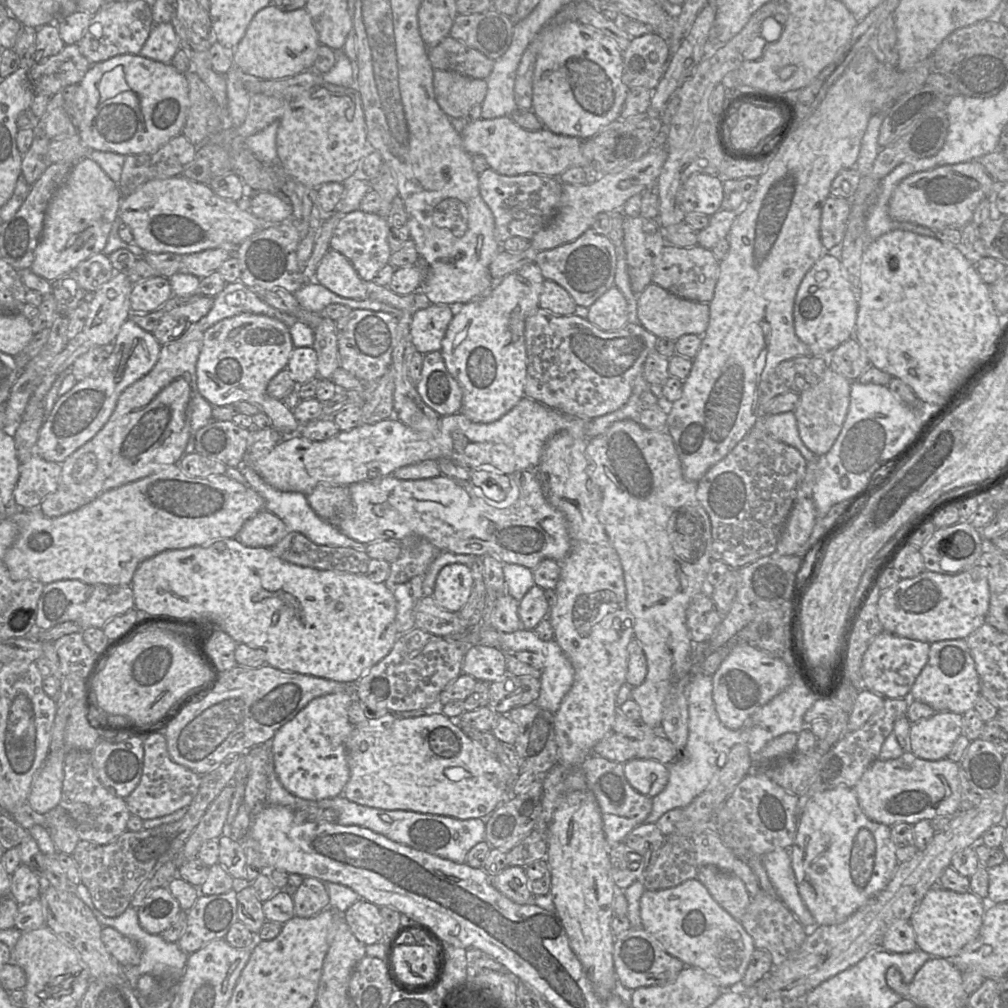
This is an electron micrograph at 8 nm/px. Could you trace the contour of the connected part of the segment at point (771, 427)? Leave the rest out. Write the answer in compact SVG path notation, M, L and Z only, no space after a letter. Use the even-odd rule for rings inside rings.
M793 411L765 415L764 426L769 435L782 443L796 448L807 462L817 458L802 442Z

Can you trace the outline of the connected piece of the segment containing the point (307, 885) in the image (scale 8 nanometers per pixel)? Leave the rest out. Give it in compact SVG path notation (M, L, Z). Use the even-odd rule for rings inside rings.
M304 877L293 896L295 916L310 918L330 906L324 882L314 877Z

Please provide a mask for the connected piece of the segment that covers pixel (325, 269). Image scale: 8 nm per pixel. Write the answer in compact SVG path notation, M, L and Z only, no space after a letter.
M329 249L318 264L315 281L344 298L364 300L369 297L366 281L344 255L333 249Z

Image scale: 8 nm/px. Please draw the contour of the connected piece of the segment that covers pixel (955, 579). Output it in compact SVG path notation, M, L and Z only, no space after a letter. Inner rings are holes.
M976 563L957 574L925 570L914 578L900 579L891 588L881 591L877 615L884 631L931 644L966 639L986 622L989 605L987 570Z

